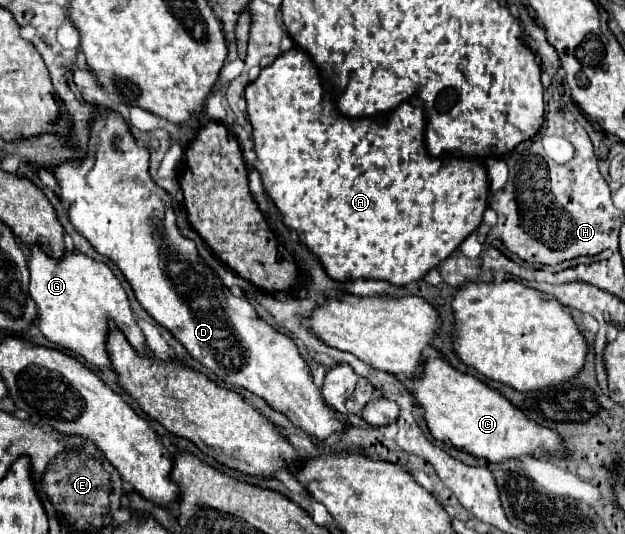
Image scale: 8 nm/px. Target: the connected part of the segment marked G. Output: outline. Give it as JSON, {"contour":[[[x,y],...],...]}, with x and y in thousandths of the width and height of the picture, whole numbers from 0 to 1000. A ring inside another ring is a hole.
{"contour":[[[56,461],[50,468],[46,509],[46,547],[62,577],[59,610],[69,629],[82,644],[88,644],[91,655],[136,670],[136,678],[155,693],[181,693],[171,659],[174,599],[181,599],[184,610],[200,625],[203,640],[216,652],[216,659],[226,667],[238,667],[235,637],[219,599],[213,596],[203,551],[171,494],[146,487],[130,472],[104,476],[98,487],[85,487]]]}

